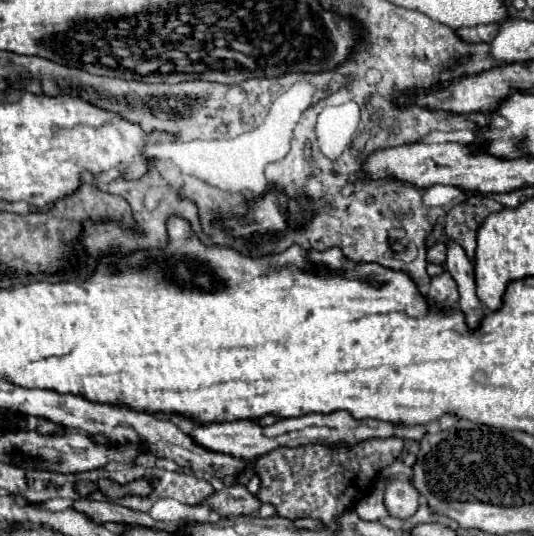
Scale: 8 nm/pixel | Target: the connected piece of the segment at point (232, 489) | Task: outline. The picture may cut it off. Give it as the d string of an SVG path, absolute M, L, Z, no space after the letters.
M242 484L226 486L218 492L214 492L210 498L202 502L210 510L214 510L220 516L238 516L238 514L254 514L262 506L262 502L246 490Z

